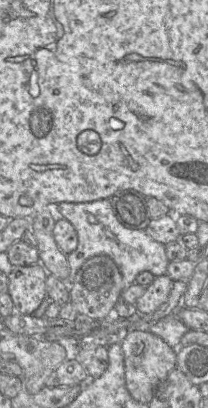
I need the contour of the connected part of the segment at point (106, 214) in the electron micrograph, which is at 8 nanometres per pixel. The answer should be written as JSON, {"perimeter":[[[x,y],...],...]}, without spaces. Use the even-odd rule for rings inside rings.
{"perimeter":[[[111,197],[83,203],[63,202],[54,208],[54,212],[68,220],[78,235],[77,248],[68,254],[69,276],[66,282],[69,287],[84,262],[96,255],[107,255],[114,260],[123,275],[125,287],[133,284],[137,275],[144,271],[152,273],[155,277],[166,274],[169,264],[166,245],[152,239],[145,230],[124,227],[113,211]]]}

